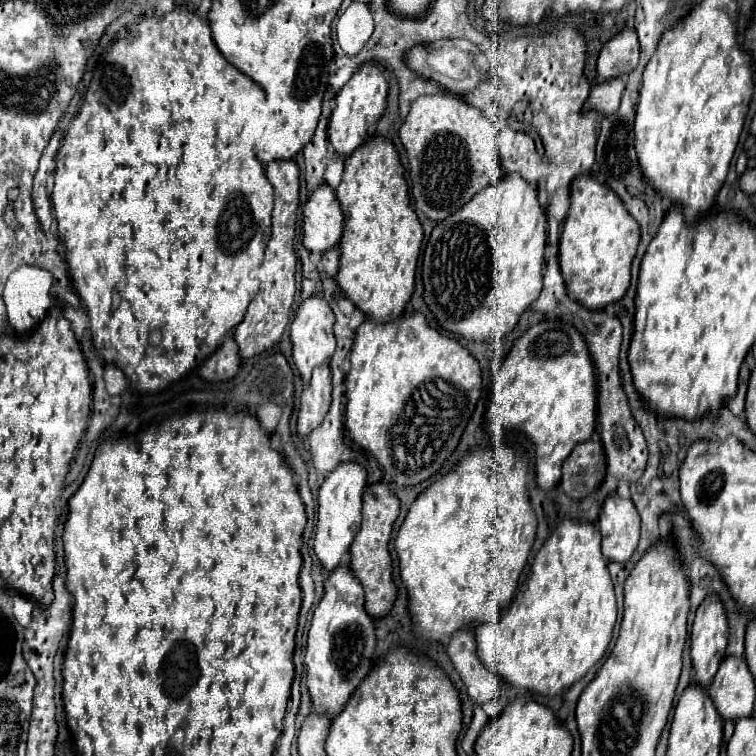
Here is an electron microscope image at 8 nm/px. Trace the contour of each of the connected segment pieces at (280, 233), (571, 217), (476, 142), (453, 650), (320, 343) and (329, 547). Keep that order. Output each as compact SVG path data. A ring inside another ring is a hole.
M273 161L265 167L265 175L275 191L275 209L273 209L273 233L265 249L265 259L259 267L259 293L253 297L243 323L237 325L233 337L239 345L241 361L247 361L281 341L287 323L293 317L295 301L295 267L297 257L293 249L295 241L295 217L299 207L299 169L295 161Z
M577 175L571 181L571 207L565 217L559 241L559 265L569 297L587 309L603 309L605 305L619 301L629 287L631 261L635 257L637 245L639 245L637 221L629 215L629 211L625 211L621 199L591 175Z
M441 93L419 97L399 129L409 159L411 191L415 207L433 221L443 221L459 211L475 193L501 181L501 163L495 147L499 129L477 107Z
M457 631L457 635L453 635L447 645L447 653L453 661L455 671L461 675L461 681L467 687L467 695L473 705L487 705L491 701L497 701L499 679L477 657L477 647L471 631Z
M319 295L305 299L301 303L301 307L295 313L295 319L291 323L291 343L293 343L293 361L295 367L301 373L301 379L305 385L309 385L311 373L315 367L319 365L329 365L333 351L335 351L335 337L333 337L333 323L335 323L335 315L331 311L331 307L327 305L325 299L321 299Z
M341 463L321 485L319 489L319 509L317 509L317 525L315 525L315 541L313 549L317 555L317 561L325 573L337 569L343 563L343 557L347 561L349 547L359 531L361 525L361 495L365 487L365 469L357 463Z

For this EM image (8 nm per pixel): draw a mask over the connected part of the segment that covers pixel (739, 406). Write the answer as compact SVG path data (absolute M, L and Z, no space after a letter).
M739 383L739 391L737 391L737 395L735 395L733 399L729 399L729 401L727 401L727 407L729 407L729 409L731 409L739 419L743 419L745 393L747 393L747 387L743 387L743 383Z

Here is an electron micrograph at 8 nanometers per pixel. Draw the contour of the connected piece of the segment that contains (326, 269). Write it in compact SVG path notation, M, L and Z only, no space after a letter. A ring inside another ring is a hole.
M337 249L325 251L325 255L321 255L321 261L317 265L321 275L331 275L331 277L335 277L337 267L339 267L339 251Z

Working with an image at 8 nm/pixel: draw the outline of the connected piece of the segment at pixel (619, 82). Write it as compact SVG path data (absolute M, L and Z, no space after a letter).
M609 79L595 85L585 101L585 111L597 111L599 115L613 115L621 103L621 95L625 91L625 79Z

